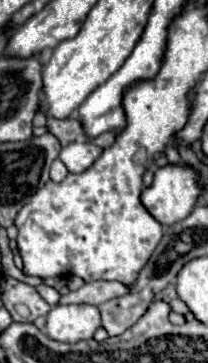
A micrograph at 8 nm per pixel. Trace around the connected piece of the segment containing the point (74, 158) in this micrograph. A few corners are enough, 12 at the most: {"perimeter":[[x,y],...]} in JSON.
{"perimeter":[[70,142],[60,160],[70,172],[84,172],[102,148],[90,142]]}

